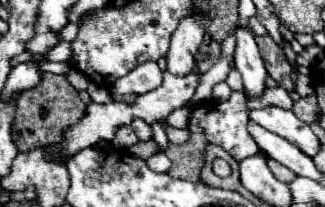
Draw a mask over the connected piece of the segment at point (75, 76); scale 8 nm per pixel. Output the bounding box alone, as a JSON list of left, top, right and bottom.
[66,69,88,91]

